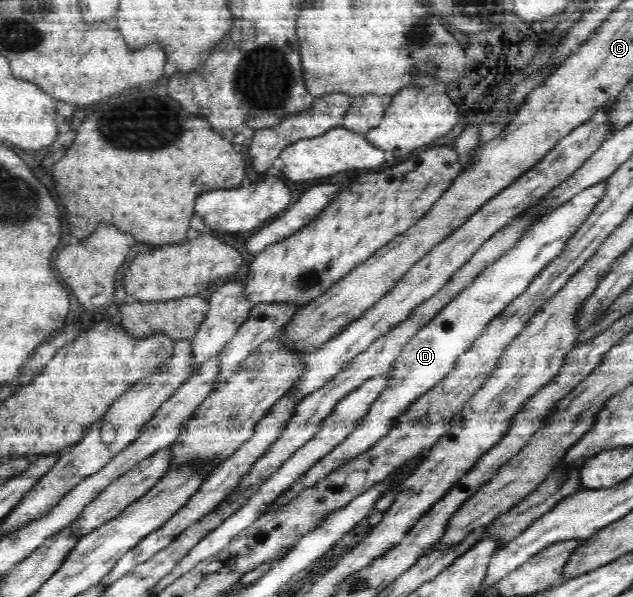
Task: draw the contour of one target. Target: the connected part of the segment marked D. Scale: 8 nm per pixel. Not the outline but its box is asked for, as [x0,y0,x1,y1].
[266,180,607,513]

